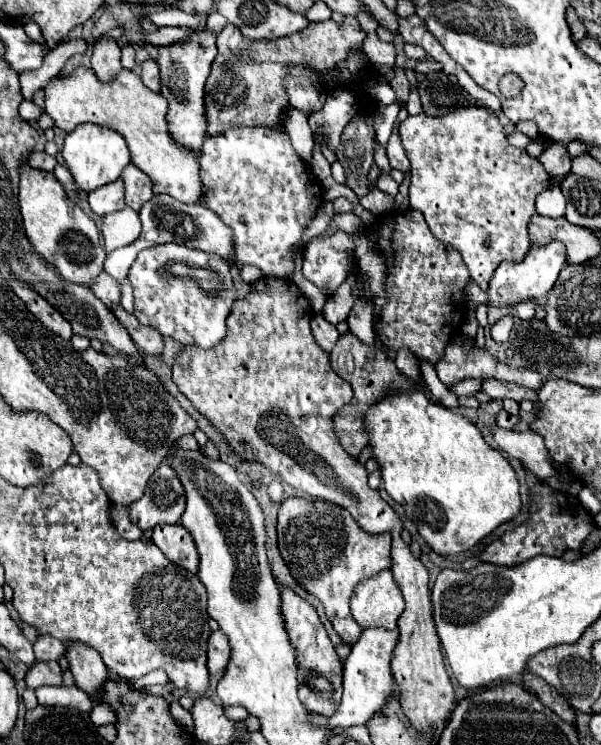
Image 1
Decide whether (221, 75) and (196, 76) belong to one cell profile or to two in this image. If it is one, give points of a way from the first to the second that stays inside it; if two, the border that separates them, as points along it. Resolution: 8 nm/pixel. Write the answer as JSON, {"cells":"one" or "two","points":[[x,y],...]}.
{"cells":"two","points":[[207,135],[208,118],[206,115],[205,88],[207,78],[210,76],[211,73],[212,63],[214,62],[214,59],[217,55],[217,34]]}

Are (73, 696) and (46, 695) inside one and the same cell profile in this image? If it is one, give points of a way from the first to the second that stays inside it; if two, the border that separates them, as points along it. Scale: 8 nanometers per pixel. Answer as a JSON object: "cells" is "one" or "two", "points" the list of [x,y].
{"cells":"one","points":[[60,694]]}

